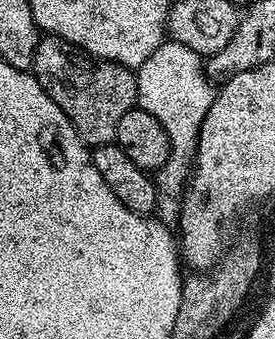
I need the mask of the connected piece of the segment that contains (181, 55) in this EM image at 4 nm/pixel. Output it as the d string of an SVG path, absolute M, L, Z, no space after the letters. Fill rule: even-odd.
M163 41L156 49L156 53L152 53L152 57L148 57L148 61L144 61L141 67L137 68L136 74L137 106L152 113L152 117L160 121L170 142L170 156L166 158L156 175L157 186L163 192L178 190L181 192L191 174L194 155L198 152L198 134L210 108L210 103L206 101L202 103L196 93L196 86L208 81L204 72L203 56L197 51L188 49L183 43Z

